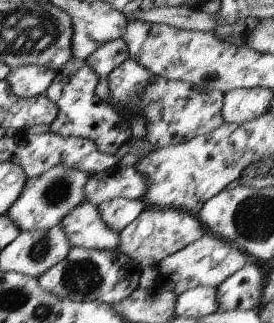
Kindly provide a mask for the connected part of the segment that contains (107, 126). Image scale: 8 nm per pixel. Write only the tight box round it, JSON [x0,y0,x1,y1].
[44,57,156,158]

